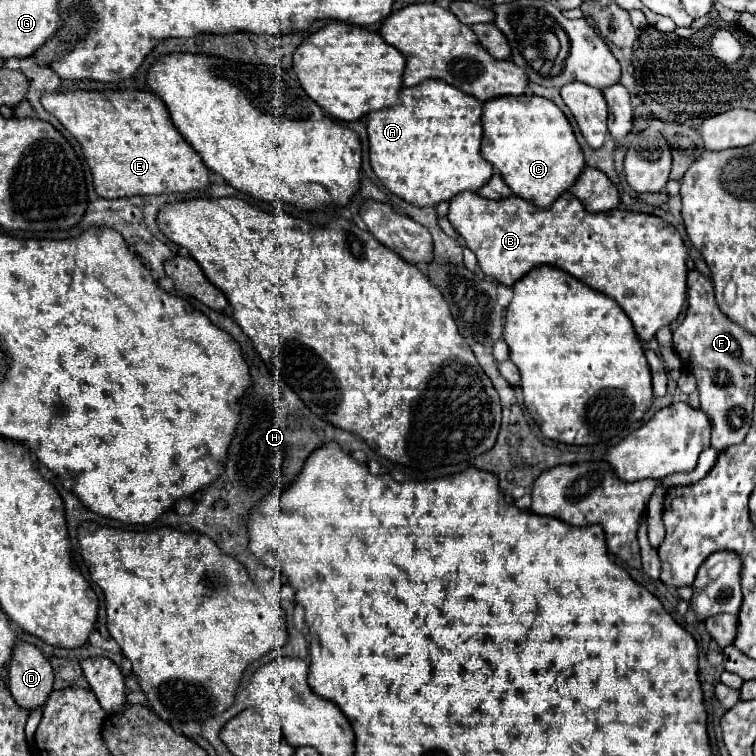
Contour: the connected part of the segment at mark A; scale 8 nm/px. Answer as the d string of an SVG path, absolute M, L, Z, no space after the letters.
M425 80L399 92L399 106L375 110L365 116L369 134L369 160L377 178L399 198L413 206L437 206L463 190L477 192L493 174L493 166L481 158L481 102L443 80Z

